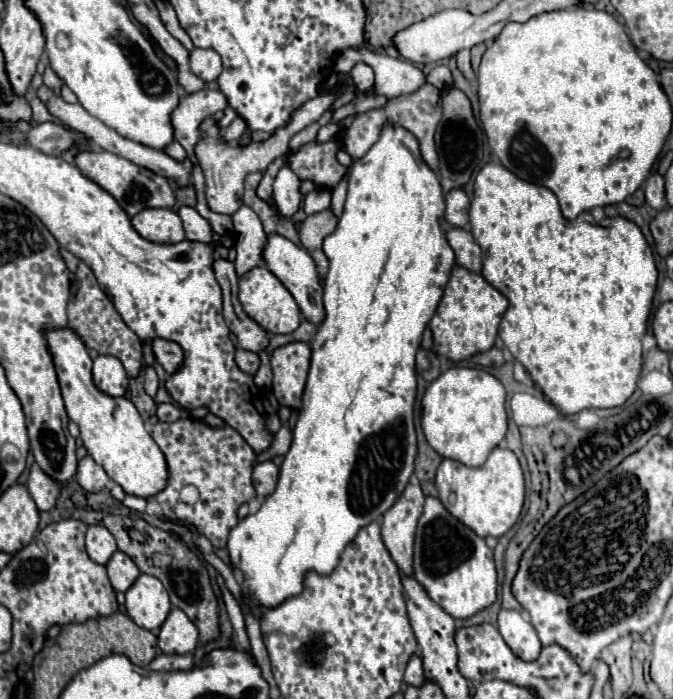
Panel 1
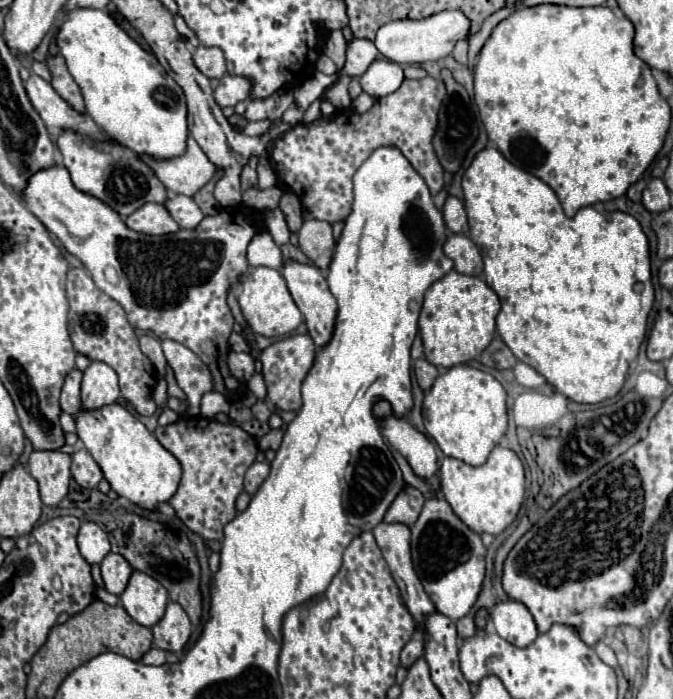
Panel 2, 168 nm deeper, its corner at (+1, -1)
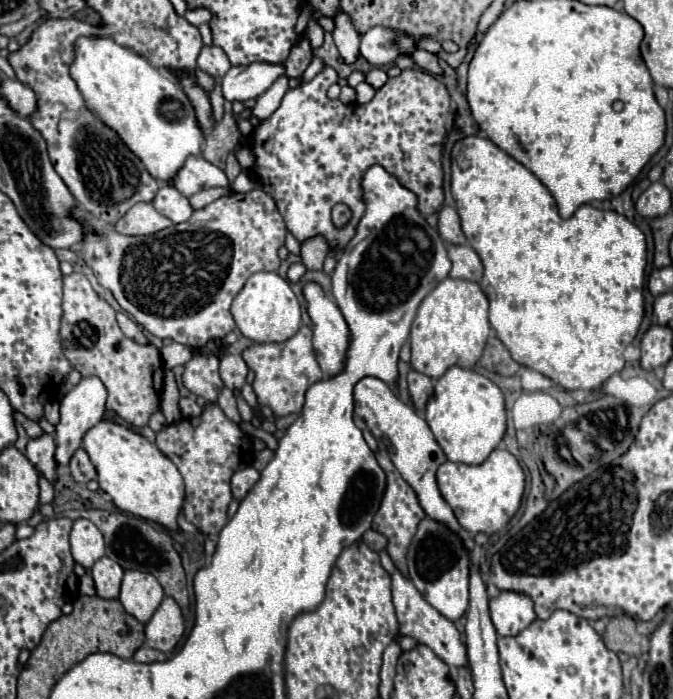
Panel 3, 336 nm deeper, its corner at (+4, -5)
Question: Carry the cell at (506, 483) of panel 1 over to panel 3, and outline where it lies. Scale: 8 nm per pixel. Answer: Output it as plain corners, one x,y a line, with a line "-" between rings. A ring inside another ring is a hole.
494,449
482,465
446,461
440,465
436,479
442,497
452,507
458,523
472,535
492,535
502,529
518,511
524,493
524,471
512,453
502,449

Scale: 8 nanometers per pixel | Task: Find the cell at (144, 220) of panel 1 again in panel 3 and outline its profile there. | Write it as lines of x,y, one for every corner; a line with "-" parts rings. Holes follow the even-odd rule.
136,203
116,225
114,229
122,235
152,235
166,227
170,227
172,221
164,215
160,215
152,203

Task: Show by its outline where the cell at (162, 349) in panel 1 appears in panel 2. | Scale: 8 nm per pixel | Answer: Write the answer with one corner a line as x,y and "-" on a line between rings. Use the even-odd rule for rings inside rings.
161,341
167,363
175,371
179,387
185,391
189,401
189,415
197,415
201,395
213,389
213,379
209,367
185,345
177,341

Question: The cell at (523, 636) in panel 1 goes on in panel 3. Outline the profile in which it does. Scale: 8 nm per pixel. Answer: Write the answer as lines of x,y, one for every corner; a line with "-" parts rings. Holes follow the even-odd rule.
502,591
498,599
490,601
492,623
502,637
514,637
524,631
534,619
534,605
526,595

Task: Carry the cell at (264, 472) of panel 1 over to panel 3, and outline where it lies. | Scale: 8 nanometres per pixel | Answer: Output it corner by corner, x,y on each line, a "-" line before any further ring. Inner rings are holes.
246,467
234,473
232,477
232,493
236,499
244,499
244,495
256,485
256,481
260,479
260,473
254,467

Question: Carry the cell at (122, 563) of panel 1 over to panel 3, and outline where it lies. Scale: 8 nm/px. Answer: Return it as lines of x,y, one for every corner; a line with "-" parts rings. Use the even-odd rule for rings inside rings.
108,557
98,559
92,567
92,577
96,583
98,595
102,599
118,599
122,575
124,575
124,571
116,561
112,561

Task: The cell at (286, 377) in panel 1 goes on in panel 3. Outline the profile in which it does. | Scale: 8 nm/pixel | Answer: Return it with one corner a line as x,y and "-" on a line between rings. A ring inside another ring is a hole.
300,327
300,331
282,343
264,343
264,345
252,345
242,353
246,365
256,373
254,377
254,391
258,395
260,405
268,405
274,415
290,415
300,413
300,407
304,405
304,391
316,383
316,379
322,379
324,373
316,361
314,349
312,349
312,331
310,327

